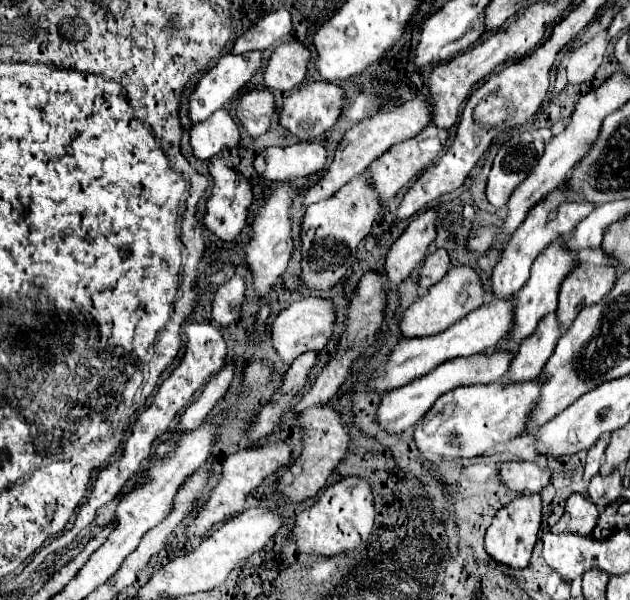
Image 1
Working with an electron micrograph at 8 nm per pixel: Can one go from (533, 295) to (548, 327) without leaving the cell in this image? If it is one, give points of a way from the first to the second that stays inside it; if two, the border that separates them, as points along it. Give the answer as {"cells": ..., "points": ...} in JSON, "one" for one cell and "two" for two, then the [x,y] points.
{"cells":"two","points":[[514,355],[518,353],[522,341],[525,341],[530,335],[534,334],[534,331],[538,328],[538,323],[546,315],[555,312]]}

